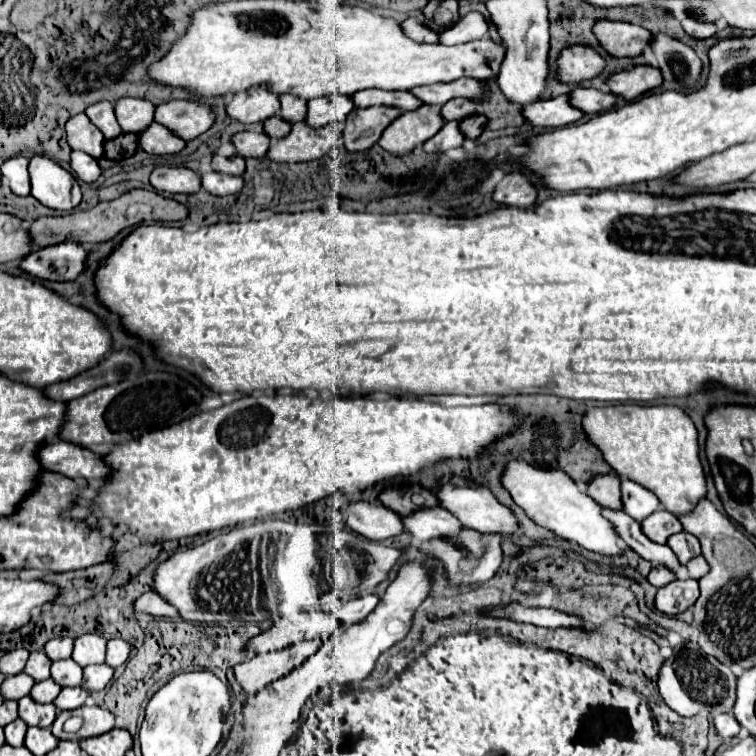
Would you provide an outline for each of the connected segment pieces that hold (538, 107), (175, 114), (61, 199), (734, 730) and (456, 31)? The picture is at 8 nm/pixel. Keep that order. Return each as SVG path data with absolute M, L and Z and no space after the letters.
M562 94L550 100L538 100L524 106L524 118L532 126L540 128L560 128L582 120L582 112L570 104L570 96Z
M172 100L156 106L154 120L166 126L184 142L194 140L202 132L206 132L214 124L214 112L206 104L188 102L188 100Z
M34 156L28 166L32 196L54 210L72 210L80 204L80 186L76 178L46 156Z
M718 714L718 716L714 716L714 728L716 728L716 734L722 736L724 740L734 738L734 736L740 734L740 726L736 724L732 714Z
M470 12L464 18L460 18L454 26L450 26L446 32L442 32L438 42L444 44L444 46L464 44L464 42L484 38L486 32L488 32L488 24L486 24L484 16L478 14L478 12Z

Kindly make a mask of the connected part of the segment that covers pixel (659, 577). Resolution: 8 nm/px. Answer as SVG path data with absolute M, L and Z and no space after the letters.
M662 564L652 566L652 570L650 570L650 574L648 574L648 582L650 582L652 586L656 586L656 588L662 588L662 586L670 584L674 578L676 578L674 572L672 572L670 568L662 566Z

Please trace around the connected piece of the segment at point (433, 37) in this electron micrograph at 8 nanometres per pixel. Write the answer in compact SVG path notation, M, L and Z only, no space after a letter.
M408 18L400 24L404 36L408 36L414 42L426 42L426 44L434 44L438 40L436 32L430 32L430 28L424 28L422 22L418 22L416 18Z

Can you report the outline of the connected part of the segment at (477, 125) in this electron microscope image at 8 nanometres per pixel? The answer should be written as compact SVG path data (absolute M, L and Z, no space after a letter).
M474 114L474 116L458 122L458 128L464 134L464 138L470 138L470 140L476 140L482 134L484 126L486 126L486 118L482 114Z

